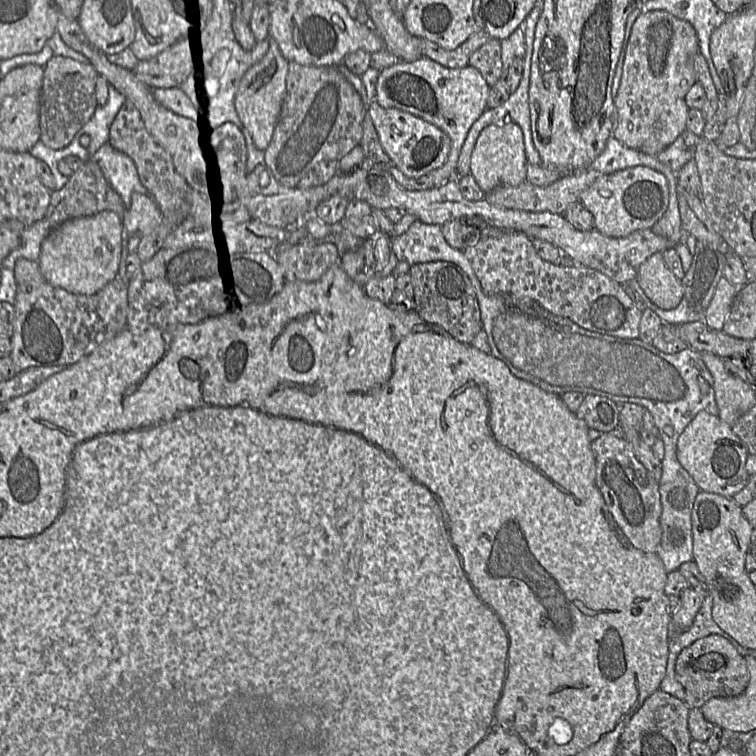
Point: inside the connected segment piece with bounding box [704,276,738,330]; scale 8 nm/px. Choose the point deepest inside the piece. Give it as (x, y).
(718, 309)

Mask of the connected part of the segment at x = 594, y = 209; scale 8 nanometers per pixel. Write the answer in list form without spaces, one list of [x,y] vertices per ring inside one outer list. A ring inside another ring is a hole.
[[[647,166],[602,174],[579,196],[579,201],[593,216],[594,228],[608,237],[624,237],[636,230],[651,229],[666,211],[668,200],[665,176]]]

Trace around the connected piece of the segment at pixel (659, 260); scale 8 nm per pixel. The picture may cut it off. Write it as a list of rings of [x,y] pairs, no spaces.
[[[654,253],[638,268],[636,281],[659,308],[674,309],[683,299],[683,286],[666,266],[661,253]]]

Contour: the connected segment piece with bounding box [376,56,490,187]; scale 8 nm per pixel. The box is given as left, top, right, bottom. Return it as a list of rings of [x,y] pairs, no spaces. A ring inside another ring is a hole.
[[[424,56],[412,61],[399,60],[391,66],[383,68],[379,71],[376,81],[376,100],[380,106],[409,112],[435,125],[449,137],[451,148],[445,163],[428,174],[434,187],[444,184],[449,179],[457,179],[454,175],[462,145],[471,125],[486,109],[489,91],[490,86],[476,68],[470,65],[462,68],[447,68]]]

